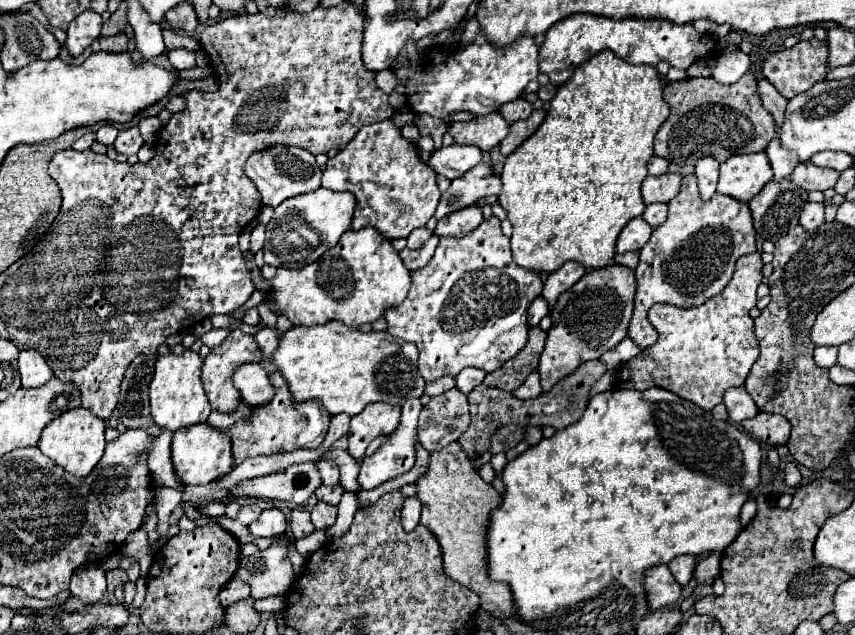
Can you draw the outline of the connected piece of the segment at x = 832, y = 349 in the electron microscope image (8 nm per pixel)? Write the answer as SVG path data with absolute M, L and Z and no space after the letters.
M818 346L814 350L814 360L820 368L830 368L836 364L836 356L838 356L838 348L836 346Z

